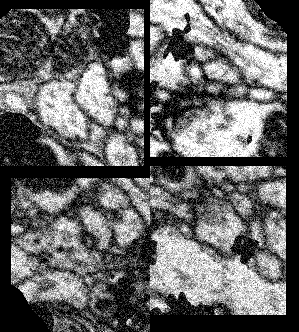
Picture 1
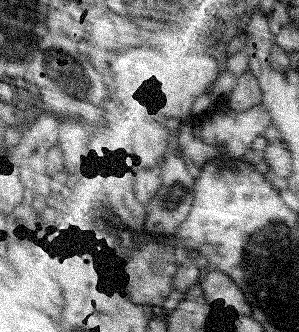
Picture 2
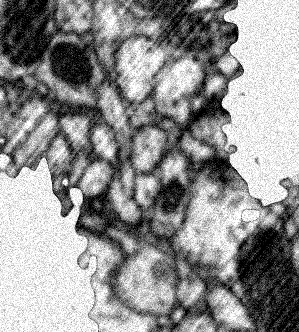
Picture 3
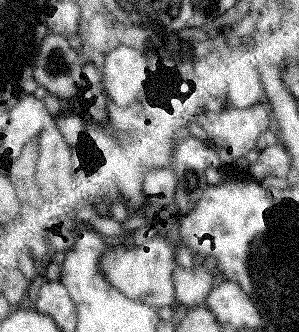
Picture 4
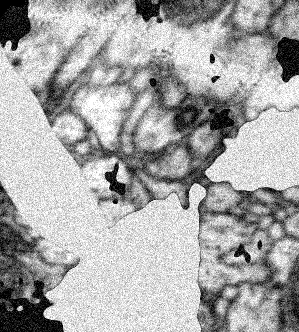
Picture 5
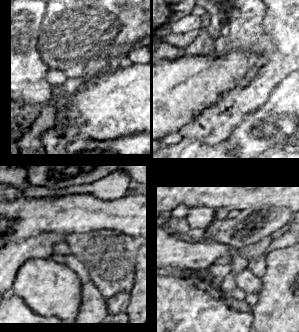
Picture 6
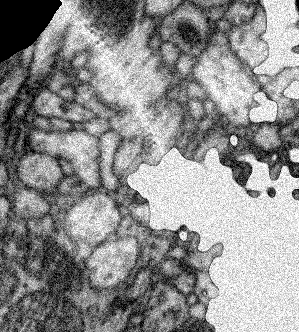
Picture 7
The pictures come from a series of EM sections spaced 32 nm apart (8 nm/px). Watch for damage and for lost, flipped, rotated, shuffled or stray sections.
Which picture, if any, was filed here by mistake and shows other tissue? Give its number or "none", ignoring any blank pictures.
6

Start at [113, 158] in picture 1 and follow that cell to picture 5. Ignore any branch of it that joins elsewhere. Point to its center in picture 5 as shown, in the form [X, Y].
[176, 163]

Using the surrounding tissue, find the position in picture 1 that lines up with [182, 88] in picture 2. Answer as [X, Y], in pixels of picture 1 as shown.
[98, 100]

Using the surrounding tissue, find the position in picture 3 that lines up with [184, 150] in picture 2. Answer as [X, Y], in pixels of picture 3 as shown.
[183, 147]

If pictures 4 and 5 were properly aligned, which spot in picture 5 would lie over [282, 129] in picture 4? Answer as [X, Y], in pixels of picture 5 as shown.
[81, 70]

